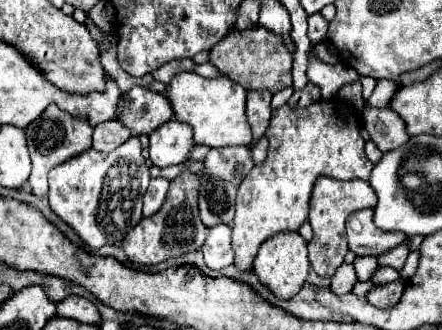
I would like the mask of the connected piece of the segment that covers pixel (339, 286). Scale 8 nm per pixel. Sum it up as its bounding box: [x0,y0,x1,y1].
[332,263,356,295]

